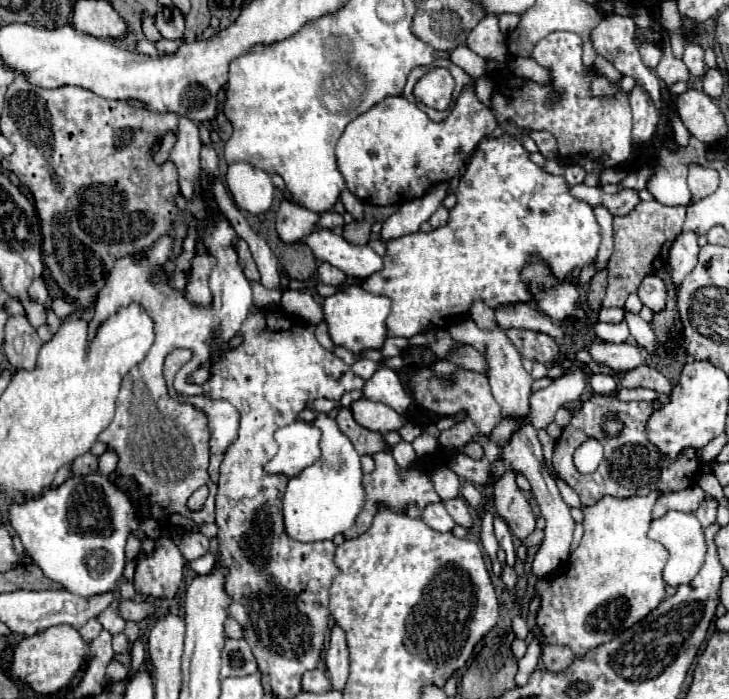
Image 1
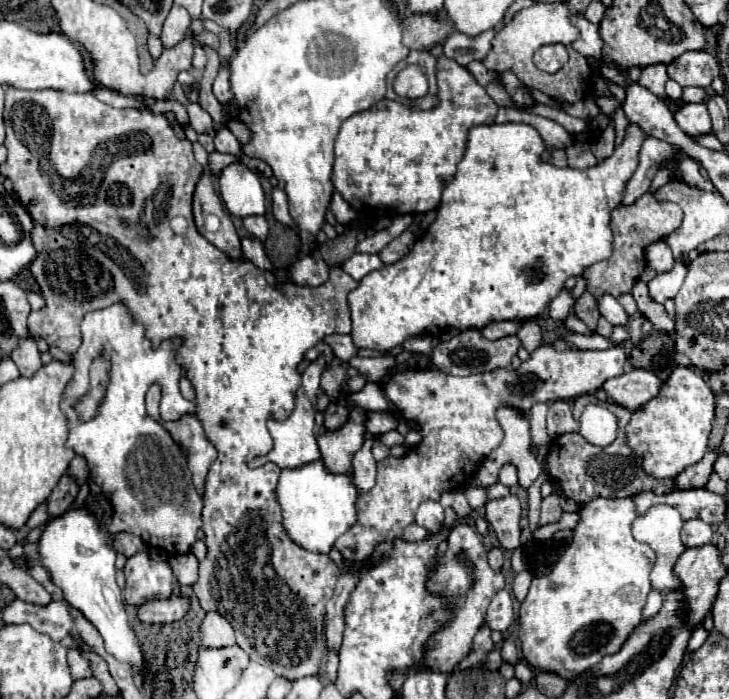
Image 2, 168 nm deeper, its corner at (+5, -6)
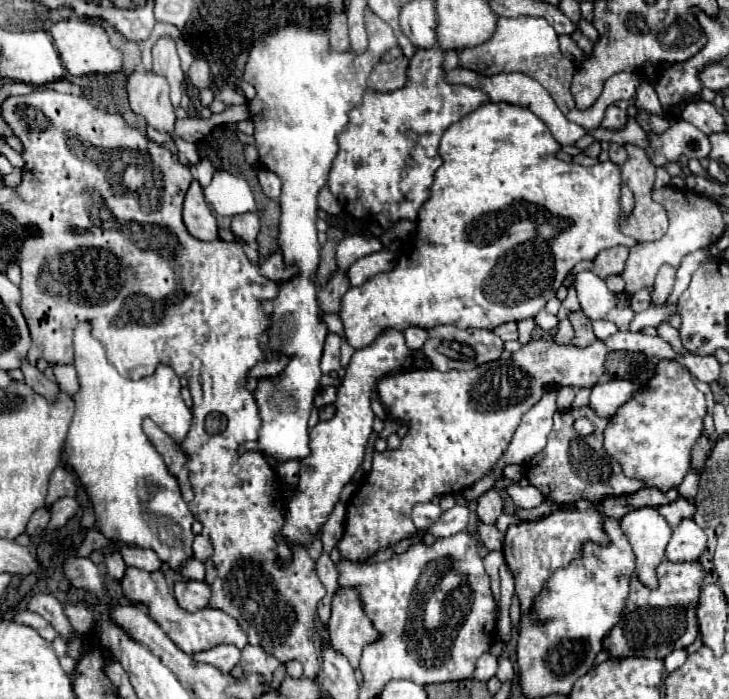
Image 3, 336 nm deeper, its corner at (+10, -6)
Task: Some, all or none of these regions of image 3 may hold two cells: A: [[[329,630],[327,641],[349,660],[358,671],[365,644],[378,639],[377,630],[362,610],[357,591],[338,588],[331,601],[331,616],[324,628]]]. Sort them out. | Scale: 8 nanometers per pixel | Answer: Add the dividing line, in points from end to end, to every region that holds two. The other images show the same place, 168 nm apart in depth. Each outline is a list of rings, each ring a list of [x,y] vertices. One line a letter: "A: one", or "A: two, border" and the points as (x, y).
A: one

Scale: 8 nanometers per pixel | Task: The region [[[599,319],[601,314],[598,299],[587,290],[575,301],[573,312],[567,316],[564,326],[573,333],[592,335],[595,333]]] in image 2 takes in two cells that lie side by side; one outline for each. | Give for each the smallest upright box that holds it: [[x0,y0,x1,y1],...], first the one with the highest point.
[[573,291,601,331],[564,312,595,335]]

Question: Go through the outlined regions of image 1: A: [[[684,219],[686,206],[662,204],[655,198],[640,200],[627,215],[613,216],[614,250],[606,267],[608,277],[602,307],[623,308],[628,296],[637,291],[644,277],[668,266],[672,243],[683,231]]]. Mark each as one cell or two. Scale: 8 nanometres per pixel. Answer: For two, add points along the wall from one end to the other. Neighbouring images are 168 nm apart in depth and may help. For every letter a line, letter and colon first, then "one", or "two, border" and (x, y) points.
A: one

